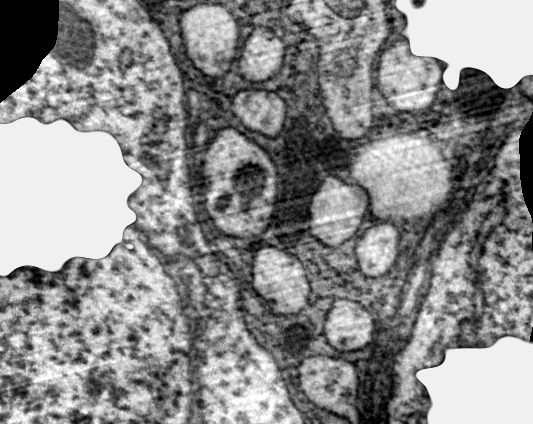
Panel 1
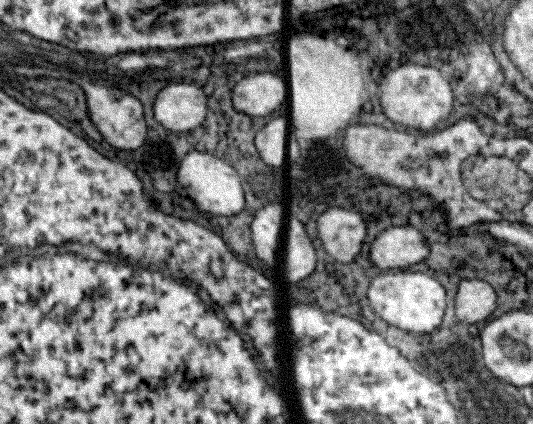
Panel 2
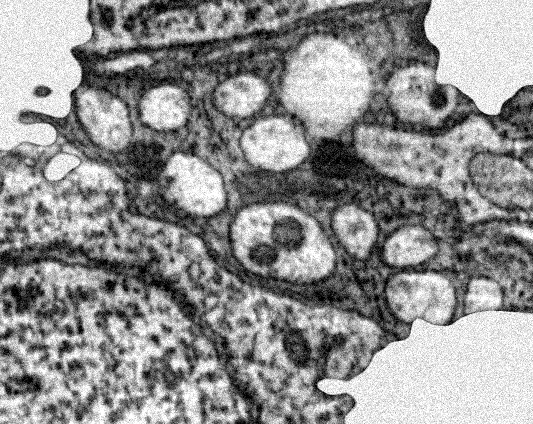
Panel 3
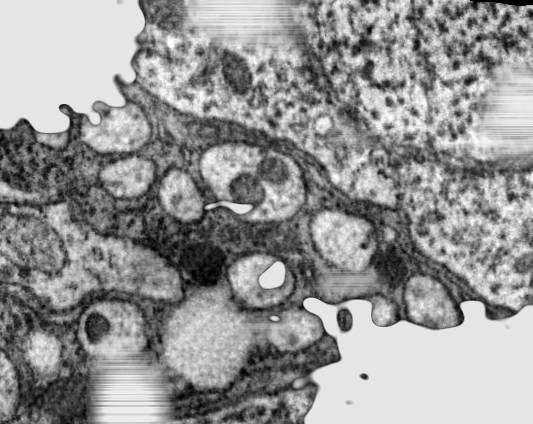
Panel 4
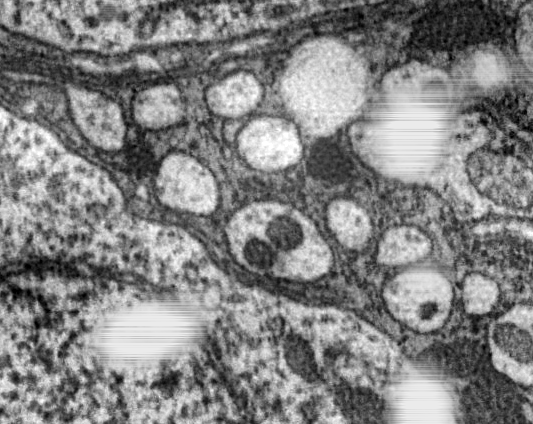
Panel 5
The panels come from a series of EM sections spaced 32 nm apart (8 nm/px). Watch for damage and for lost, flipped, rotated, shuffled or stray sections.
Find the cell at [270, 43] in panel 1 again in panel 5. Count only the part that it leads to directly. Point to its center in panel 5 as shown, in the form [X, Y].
[400, 247]

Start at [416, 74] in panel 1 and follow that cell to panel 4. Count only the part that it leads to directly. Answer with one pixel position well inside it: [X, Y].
[109, 329]

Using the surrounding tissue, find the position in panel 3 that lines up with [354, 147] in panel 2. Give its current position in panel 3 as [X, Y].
[364, 147]

